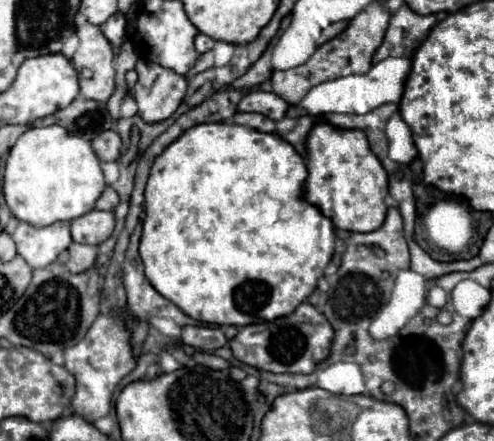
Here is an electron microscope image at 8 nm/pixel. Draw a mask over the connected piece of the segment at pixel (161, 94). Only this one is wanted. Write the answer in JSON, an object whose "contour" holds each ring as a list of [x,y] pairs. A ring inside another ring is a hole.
{"contour":[[[143,59],[137,61],[135,71],[139,73],[139,81],[131,95],[139,105],[137,115],[147,123],[169,119],[185,97],[187,77]]]}

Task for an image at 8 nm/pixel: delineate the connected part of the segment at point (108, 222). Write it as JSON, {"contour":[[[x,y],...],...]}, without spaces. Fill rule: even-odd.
{"contour":[[[93,209],[91,213],[71,221],[71,235],[73,241],[77,243],[99,245],[113,233],[113,227],[115,227],[115,215],[111,211]]]}

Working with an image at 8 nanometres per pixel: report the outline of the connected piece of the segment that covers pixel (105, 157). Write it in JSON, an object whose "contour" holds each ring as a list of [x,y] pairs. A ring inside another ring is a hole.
{"contour":[[[103,131],[101,135],[97,135],[97,139],[91,141],[91,145],[103,163],[117,161],[119,149],[121,149],[121,137],[115,131]]]}

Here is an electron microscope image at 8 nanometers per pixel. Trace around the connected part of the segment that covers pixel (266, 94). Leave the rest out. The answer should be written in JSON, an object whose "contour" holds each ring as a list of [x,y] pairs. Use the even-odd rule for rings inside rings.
{"contour":[[[249,91],[247,95],[243,95],[243,99],[237,105],[237,111],[253,111],[253,113],[261,113],[273,121],[279,121],[285,117],[289,103],[283,101],[279,95],[271,93],[271,91]]]}

